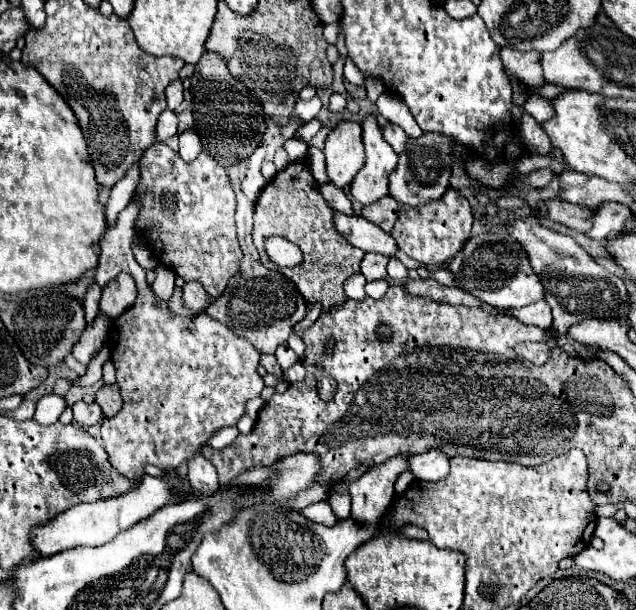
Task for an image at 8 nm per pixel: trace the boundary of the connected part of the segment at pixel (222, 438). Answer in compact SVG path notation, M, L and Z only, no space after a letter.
M227 426L227 428L221 428L219 432L215 432L215 436L211 436L211 440L207 442L207 446L217 448L217 450L227 448L229 444L233 444L233 442L235 442L237 434L239 434L237 426Z

